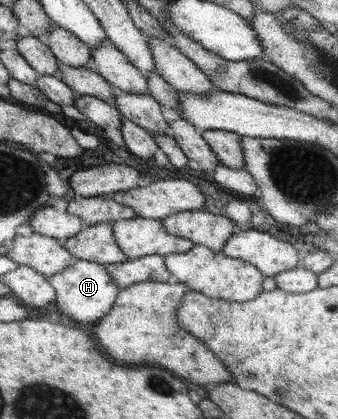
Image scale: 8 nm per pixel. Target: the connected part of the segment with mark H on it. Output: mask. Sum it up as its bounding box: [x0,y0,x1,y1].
[49,259,120,323]

